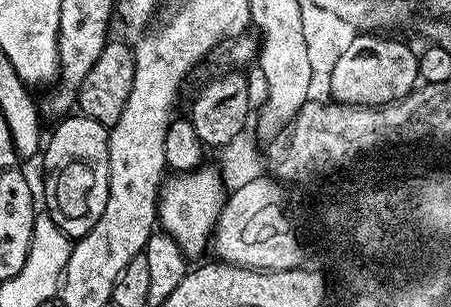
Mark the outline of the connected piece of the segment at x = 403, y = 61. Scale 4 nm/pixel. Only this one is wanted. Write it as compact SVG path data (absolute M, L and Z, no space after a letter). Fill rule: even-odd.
M360 32L330 74L331 97L338 103L354 107L382 107L402 100L415 90L420 78L420 60L404 42L392 38L376 38L375 33Z

